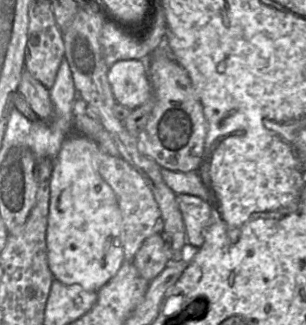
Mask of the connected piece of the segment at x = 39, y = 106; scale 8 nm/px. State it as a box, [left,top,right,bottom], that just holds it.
[18,70,54,121]

